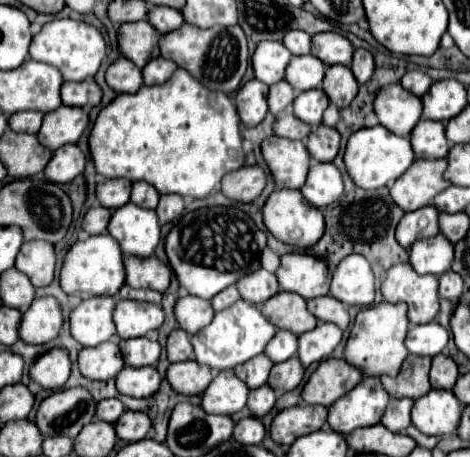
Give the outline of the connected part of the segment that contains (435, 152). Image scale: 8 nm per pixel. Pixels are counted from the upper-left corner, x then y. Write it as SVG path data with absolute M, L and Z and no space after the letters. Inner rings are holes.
M421 118L417 122L417 126L413 128L411 144L413 144L415 156L427 158L427 160L445 158L449 154L449 148L451 148L451 144L445 136L443 122L427 120L427 118Z

